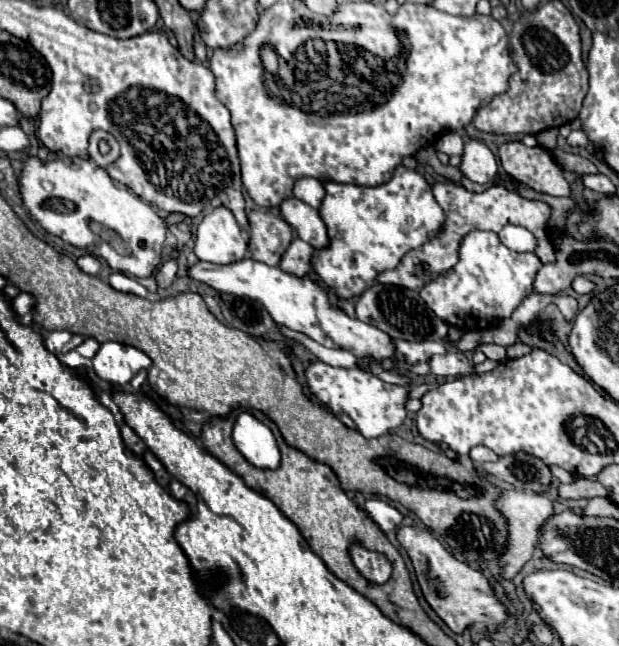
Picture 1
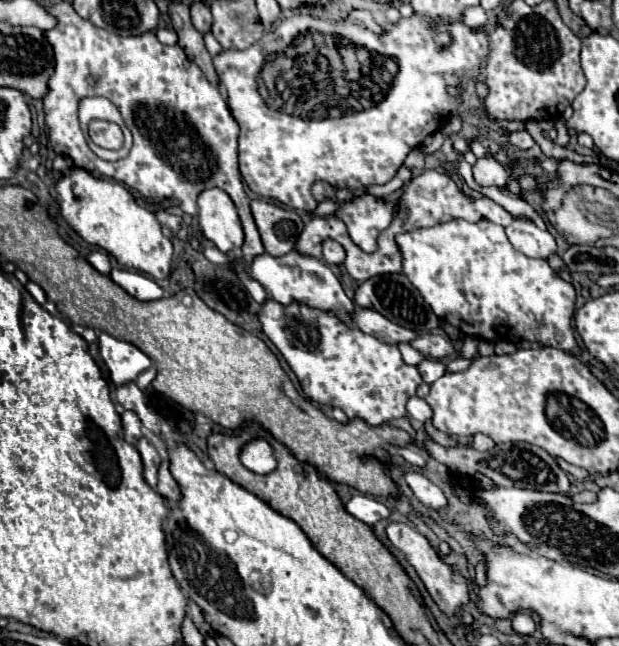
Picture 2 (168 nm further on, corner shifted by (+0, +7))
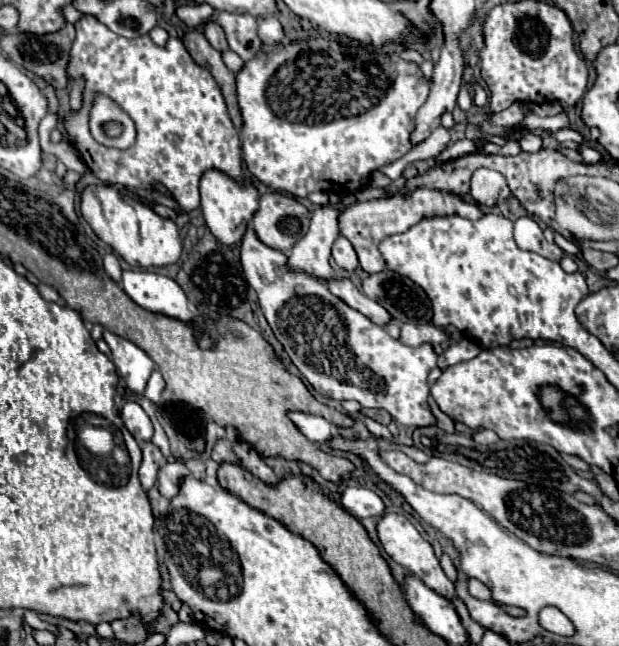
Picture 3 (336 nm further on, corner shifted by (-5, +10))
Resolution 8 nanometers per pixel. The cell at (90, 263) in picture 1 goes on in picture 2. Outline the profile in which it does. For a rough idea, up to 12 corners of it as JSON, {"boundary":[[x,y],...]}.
{"boundary":[[91,251],[89,261],[99,273],[109,275],[111,263],[105,251]]}

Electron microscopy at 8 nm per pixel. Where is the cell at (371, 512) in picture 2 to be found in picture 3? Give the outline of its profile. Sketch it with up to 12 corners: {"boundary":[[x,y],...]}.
{"boundary":[[346,488],[340,504],[356,518],[382,516],[384,504],[368,488]]}

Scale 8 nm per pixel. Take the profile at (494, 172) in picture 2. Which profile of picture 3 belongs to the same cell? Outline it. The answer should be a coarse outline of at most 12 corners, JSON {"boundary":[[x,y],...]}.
{"boundary":[[478,168],[470,180],[476,204],[494,208],[510,196],[502,174]]}

